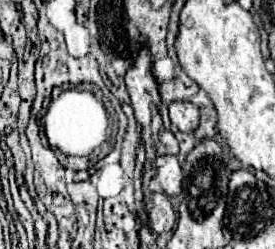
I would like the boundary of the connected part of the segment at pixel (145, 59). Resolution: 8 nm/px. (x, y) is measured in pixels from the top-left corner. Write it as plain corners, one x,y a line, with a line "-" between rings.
147,48
139,52
133,68
129,68
125,76
125,82
133,102
135,118
143,128
143,142
147,152
147,160
143,168
143,192
149,194
147,186
155,176
155,148
157,148
157,138
161,128
161,114
157,110
161,96
159,96
159,86
151,74
151,56

